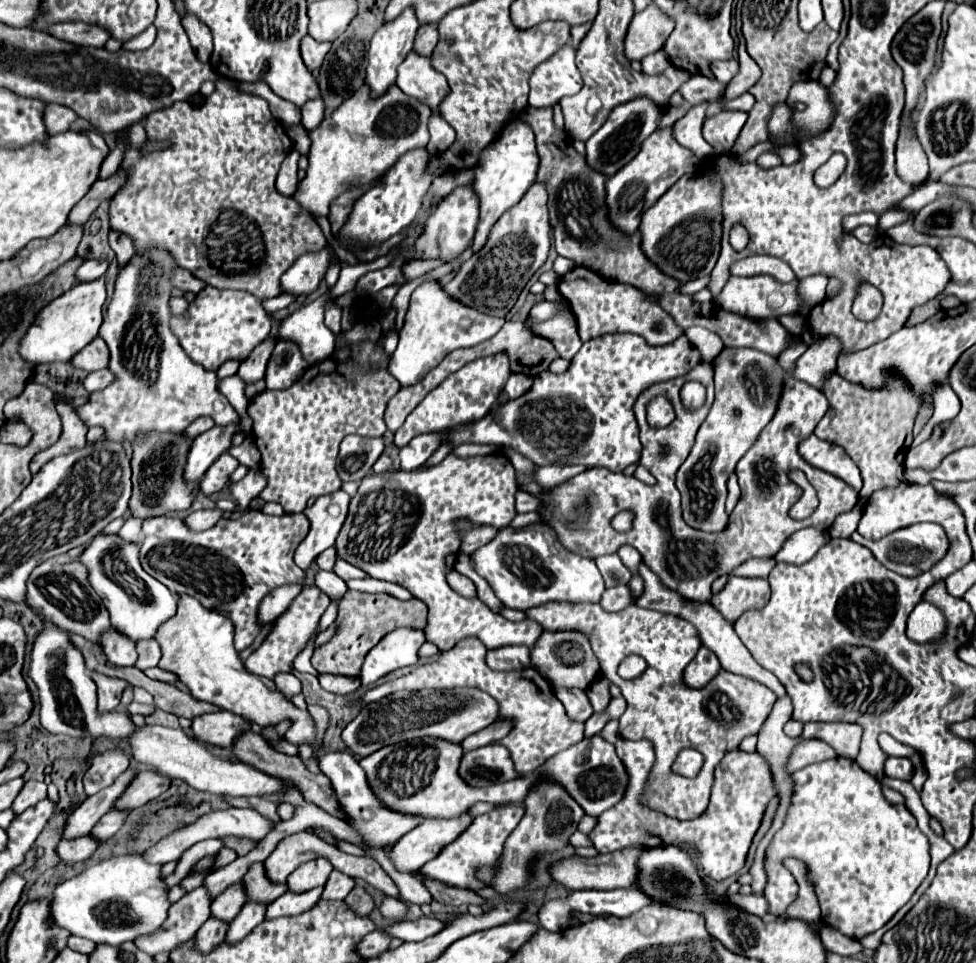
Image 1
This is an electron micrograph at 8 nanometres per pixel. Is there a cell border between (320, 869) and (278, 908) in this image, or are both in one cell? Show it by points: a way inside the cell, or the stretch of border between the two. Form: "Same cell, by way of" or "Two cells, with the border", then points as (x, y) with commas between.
Two cells, with the border (287, 891), (290, 891), (294, 894), (303, 894), (308, 892), (308, 890), (313, 890), (317, 887), (323, 887)

